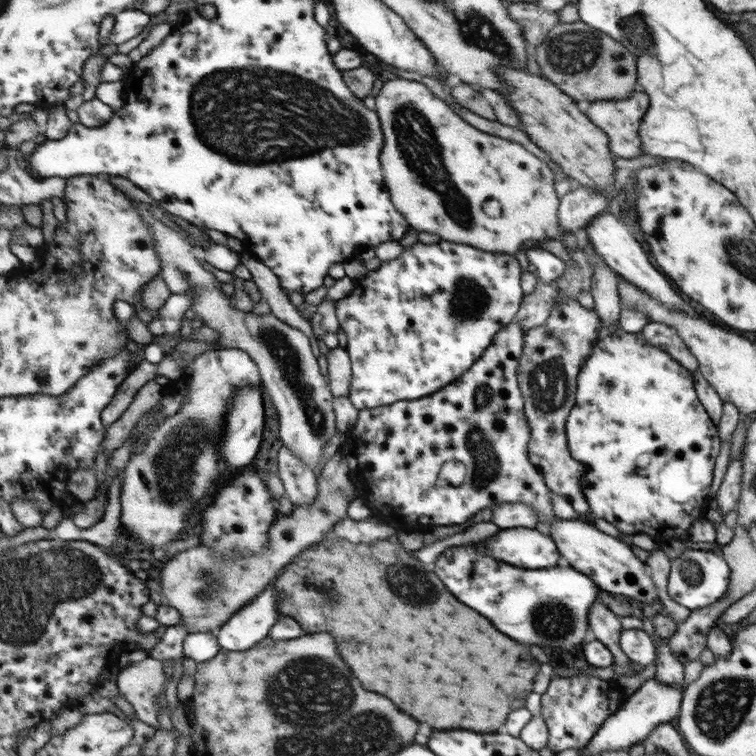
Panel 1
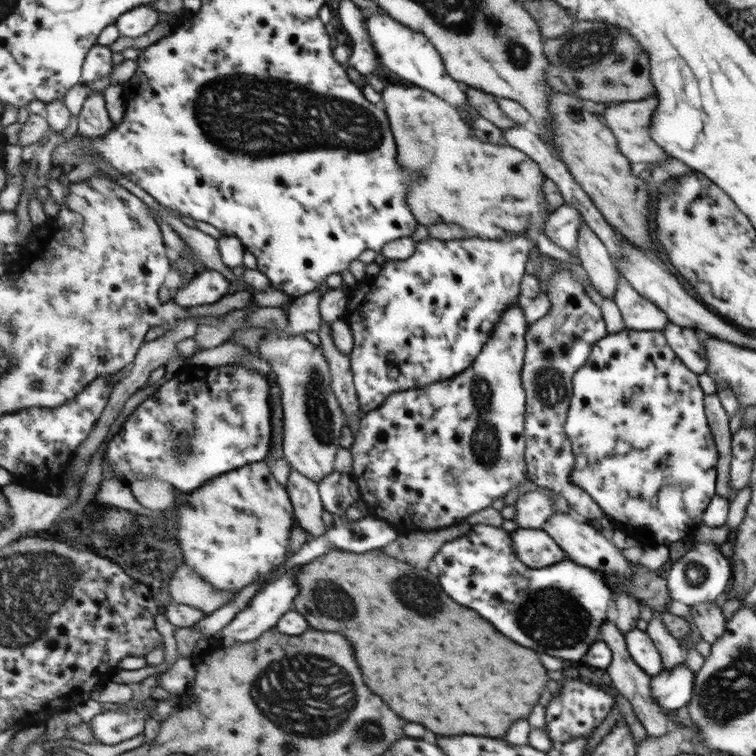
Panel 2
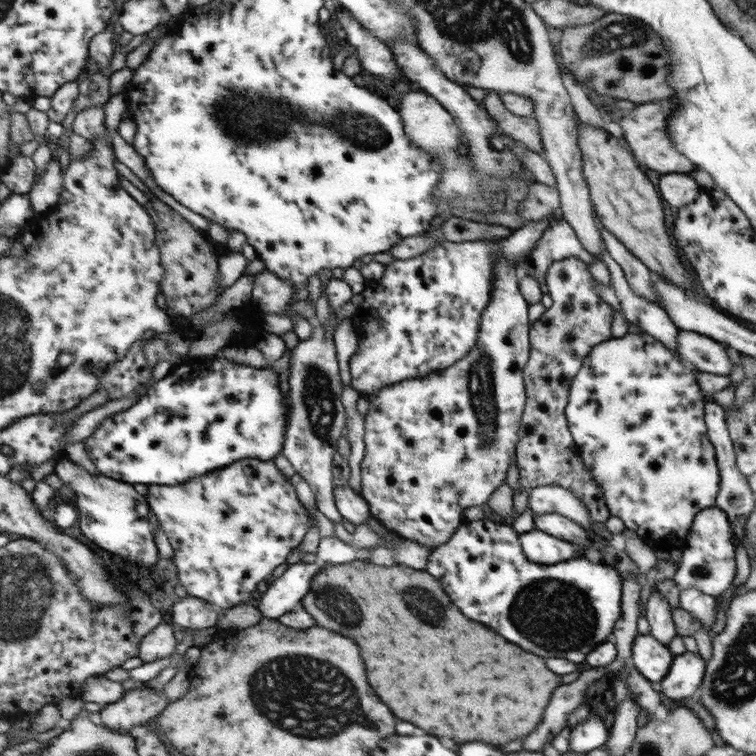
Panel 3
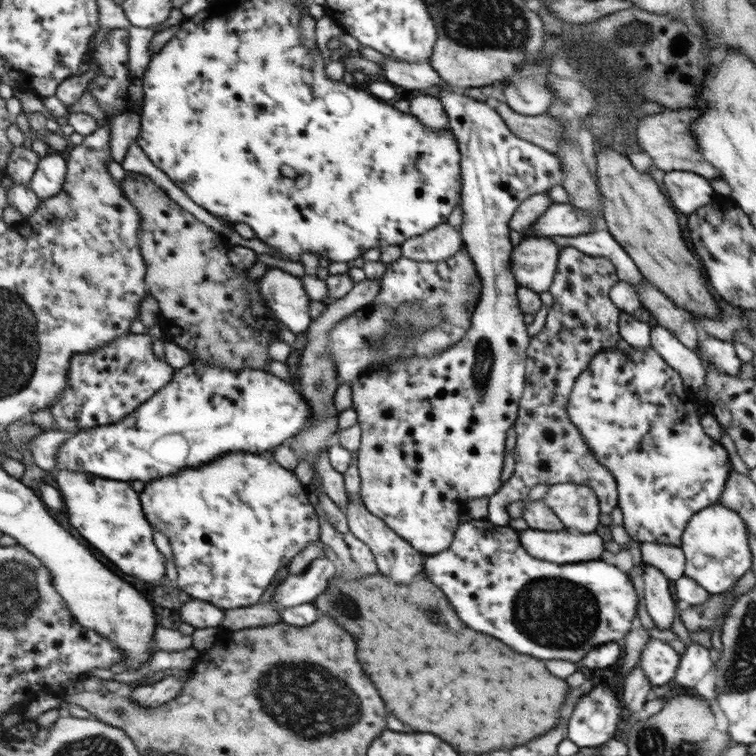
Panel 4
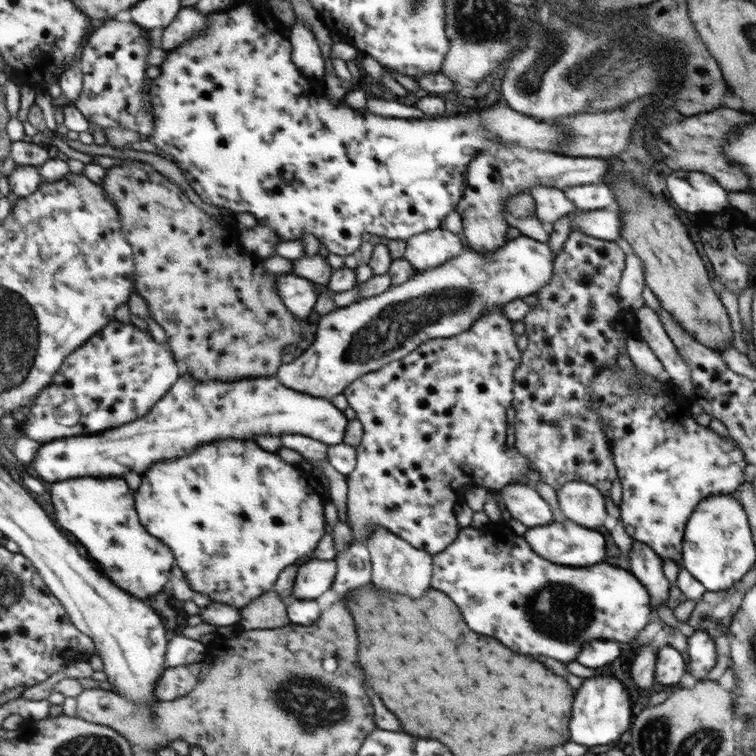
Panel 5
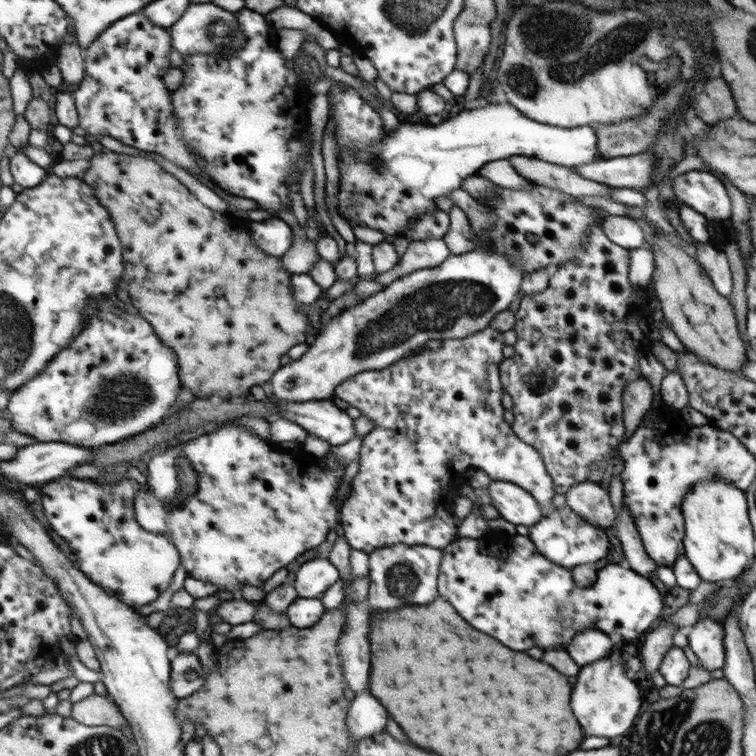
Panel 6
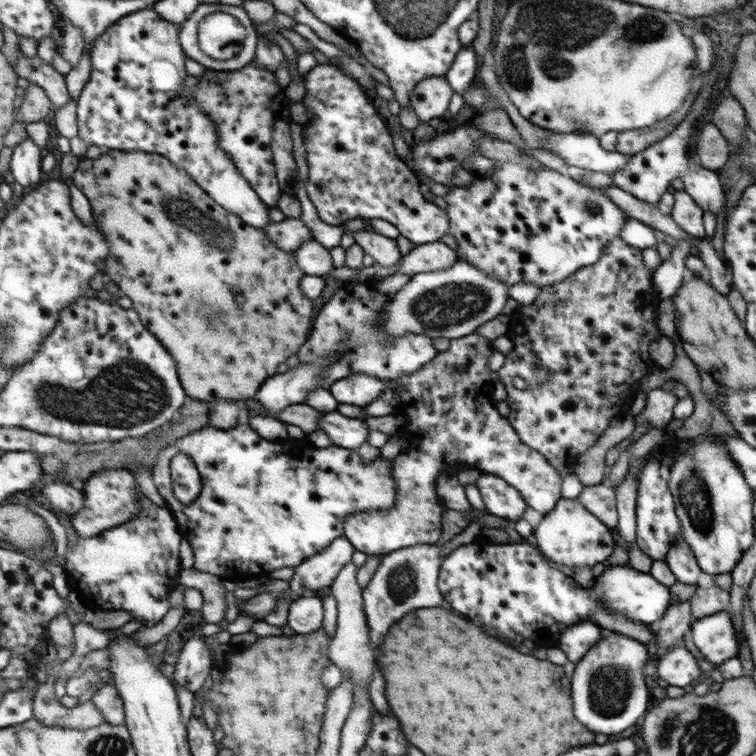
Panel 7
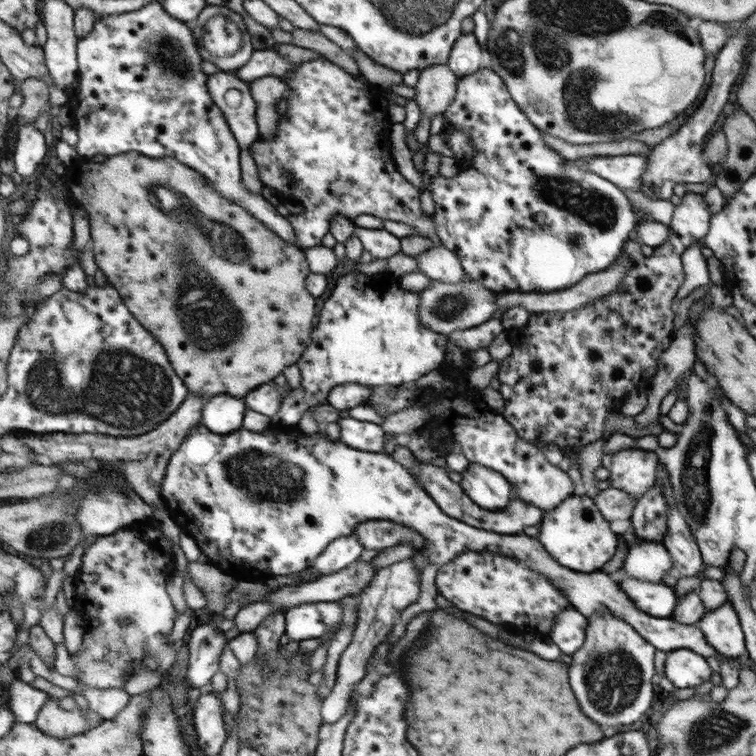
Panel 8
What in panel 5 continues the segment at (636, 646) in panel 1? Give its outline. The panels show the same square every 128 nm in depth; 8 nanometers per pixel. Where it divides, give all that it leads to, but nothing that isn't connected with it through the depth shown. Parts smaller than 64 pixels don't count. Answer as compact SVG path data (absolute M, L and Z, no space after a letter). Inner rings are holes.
M663 646L655 650L654 680L663 689L668 689L679 682L683 674L683 658L671 646Z

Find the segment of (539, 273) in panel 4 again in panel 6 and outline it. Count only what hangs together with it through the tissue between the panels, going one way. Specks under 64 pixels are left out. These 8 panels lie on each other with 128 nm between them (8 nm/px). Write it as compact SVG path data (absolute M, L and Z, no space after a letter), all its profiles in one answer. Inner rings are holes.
M482 249L450 254L440 265L415 270L395 280L377 293L334 316L321 327L309 350L299 359L282 366L267 387L280 400L309 402L335 396L335 388L345 379L361 371L372 371L391 366L409 349L424 346L426 340L465 338L488 326L493 316L505 311L515 296L519 296L522 279L527 272L518 268L518 262L504 252L485 252Z

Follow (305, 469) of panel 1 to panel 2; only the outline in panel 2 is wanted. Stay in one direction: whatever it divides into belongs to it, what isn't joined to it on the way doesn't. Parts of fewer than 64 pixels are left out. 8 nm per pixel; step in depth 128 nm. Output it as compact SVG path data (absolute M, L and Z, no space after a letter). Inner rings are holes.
M291 465L286 488L292 498L300 528L313 537L321 536L326 531L326 526L322 521L319 484Z

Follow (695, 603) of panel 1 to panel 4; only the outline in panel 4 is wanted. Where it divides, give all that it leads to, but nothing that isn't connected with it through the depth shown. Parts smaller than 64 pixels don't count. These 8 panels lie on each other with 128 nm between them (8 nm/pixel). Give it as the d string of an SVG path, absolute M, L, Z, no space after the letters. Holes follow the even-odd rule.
M718 501L696 512L684 528L678 546L684 554L683 576L694 580L708 594L725 593L752 568L749 536L745 536L741 519L737 512Z

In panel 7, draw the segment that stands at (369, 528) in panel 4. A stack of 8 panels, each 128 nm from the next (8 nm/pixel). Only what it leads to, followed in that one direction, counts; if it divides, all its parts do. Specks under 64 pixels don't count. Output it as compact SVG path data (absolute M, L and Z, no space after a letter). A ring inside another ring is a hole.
M417 544L381 555L377 568L361 589L362 607L369 629L369 645L373 650L381 645L389 628L396 621L415 609L439 606L462 618L460 613L449 606L437 588L437 575L441 562L439 551L442 546Z

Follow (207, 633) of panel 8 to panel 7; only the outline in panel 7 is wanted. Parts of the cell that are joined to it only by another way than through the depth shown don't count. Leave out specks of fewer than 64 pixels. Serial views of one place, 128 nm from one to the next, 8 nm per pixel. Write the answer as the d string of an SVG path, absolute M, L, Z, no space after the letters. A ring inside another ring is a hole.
M193 636L179 654L175 670L171 674L177 686L184 687L194 694L201 690L201 686L209 678L214 662L205 637Z

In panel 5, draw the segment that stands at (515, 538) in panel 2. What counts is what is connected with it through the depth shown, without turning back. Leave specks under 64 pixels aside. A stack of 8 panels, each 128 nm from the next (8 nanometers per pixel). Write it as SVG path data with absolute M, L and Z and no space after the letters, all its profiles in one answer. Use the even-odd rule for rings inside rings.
M564 519L562 522L551 521L543 526L534 526L527 529L523 538L529 544L537 556L544 557L545 560L552 561L553 564L567 564L571 567L585 567L595 562L602 562L605 556L605 542L599 531L587 530L584 526L579 526L570 520Z

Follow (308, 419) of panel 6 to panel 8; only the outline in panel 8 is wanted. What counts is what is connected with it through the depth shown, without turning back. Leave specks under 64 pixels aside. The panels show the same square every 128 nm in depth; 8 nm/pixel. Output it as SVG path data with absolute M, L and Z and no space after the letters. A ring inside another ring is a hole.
M339 418L335 423L340 427L338 440L349 445L349 448L363 452L381 452L385 433L381 426L371 422L359 422L357 418Z

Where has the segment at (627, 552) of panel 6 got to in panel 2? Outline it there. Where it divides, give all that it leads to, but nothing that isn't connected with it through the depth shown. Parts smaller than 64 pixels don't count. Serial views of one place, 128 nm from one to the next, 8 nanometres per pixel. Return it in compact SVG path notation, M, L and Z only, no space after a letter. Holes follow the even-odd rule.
M653 612L653 618L647 623L644 632L652 638L653 644L659 650L660 659L664 662L665 670L675 668L679 664L684 664L686 660L686 651L680 650L679 641L673 636L669 636L669 632L665 630L663 622L661 622L660 613Z

